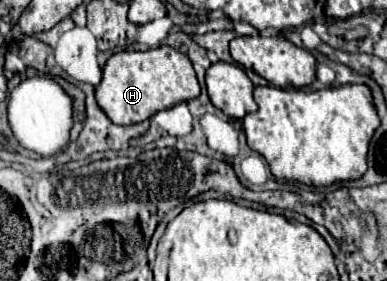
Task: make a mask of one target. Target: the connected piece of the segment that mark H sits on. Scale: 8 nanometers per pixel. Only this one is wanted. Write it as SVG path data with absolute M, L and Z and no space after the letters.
M159 46L145 52L125 50L113 54L103 68L103 78L95 88L95 98L111 122L117 126L127 126L143 122L159 110L197 98L199 90L201 88L191 60L171 46Z

